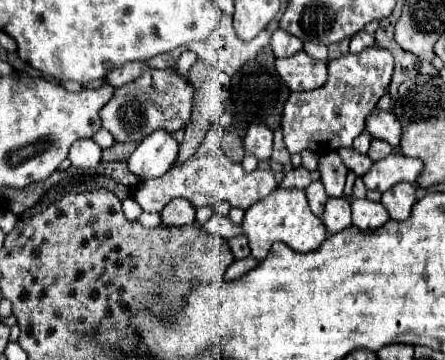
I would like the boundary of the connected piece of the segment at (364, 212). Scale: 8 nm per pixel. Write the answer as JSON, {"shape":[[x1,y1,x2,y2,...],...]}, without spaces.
{"shape":[[354,199,352,201,352,225,360,231,374,231,388,221,388,211,374,201,368,199]]}

